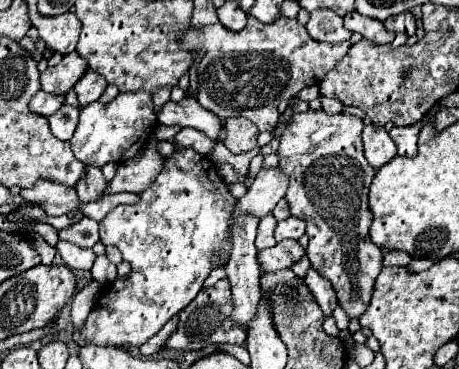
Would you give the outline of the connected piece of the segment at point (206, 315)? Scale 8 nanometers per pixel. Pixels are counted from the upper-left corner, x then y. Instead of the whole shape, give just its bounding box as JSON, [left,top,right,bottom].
[166,279,246,351]

